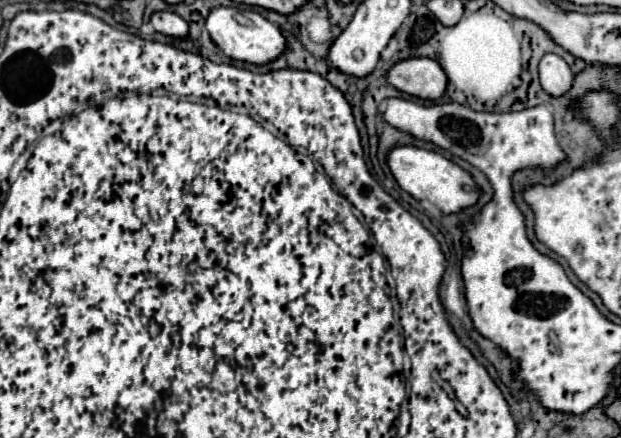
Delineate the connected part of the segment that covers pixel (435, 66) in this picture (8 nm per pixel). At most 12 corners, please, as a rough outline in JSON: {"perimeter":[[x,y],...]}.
{"perimeter":[[399,60],[385,82],[423,100],[443,96],[447,76],[437,60]]}

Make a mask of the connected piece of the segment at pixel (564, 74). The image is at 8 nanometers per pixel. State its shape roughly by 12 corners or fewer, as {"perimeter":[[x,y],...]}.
{"perimeter":[[557,54],[539,62],[545,92],[561,96],[571,88],[573,72]]}

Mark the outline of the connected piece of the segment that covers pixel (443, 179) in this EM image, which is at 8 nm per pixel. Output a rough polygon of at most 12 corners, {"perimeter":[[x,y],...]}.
{"perimeter":[[393,146],[387,164],[443,214],[477,202],[473,178],[439,152]]}

